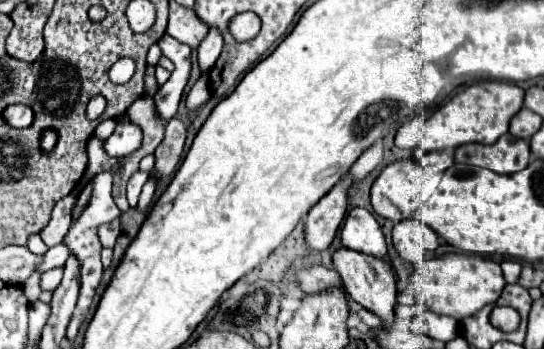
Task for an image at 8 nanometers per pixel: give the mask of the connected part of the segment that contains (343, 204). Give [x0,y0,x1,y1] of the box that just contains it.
[306,174,354,252]

